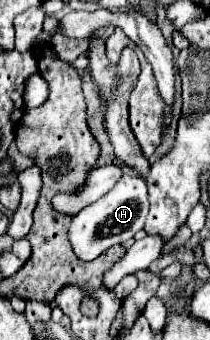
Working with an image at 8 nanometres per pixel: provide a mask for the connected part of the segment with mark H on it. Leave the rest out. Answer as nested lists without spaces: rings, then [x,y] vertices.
[[[123,176],[113,190],[101,196],[97,202],[85,206],[71,222],[69,240],[73,252],[81,260],[93,260],[103,254],[107,248],[115,244],[123,244],[133,240],[133,236],[143,230],[145,218],[149,214],[149,196],[147,196],[147,180],[143,176]]]

